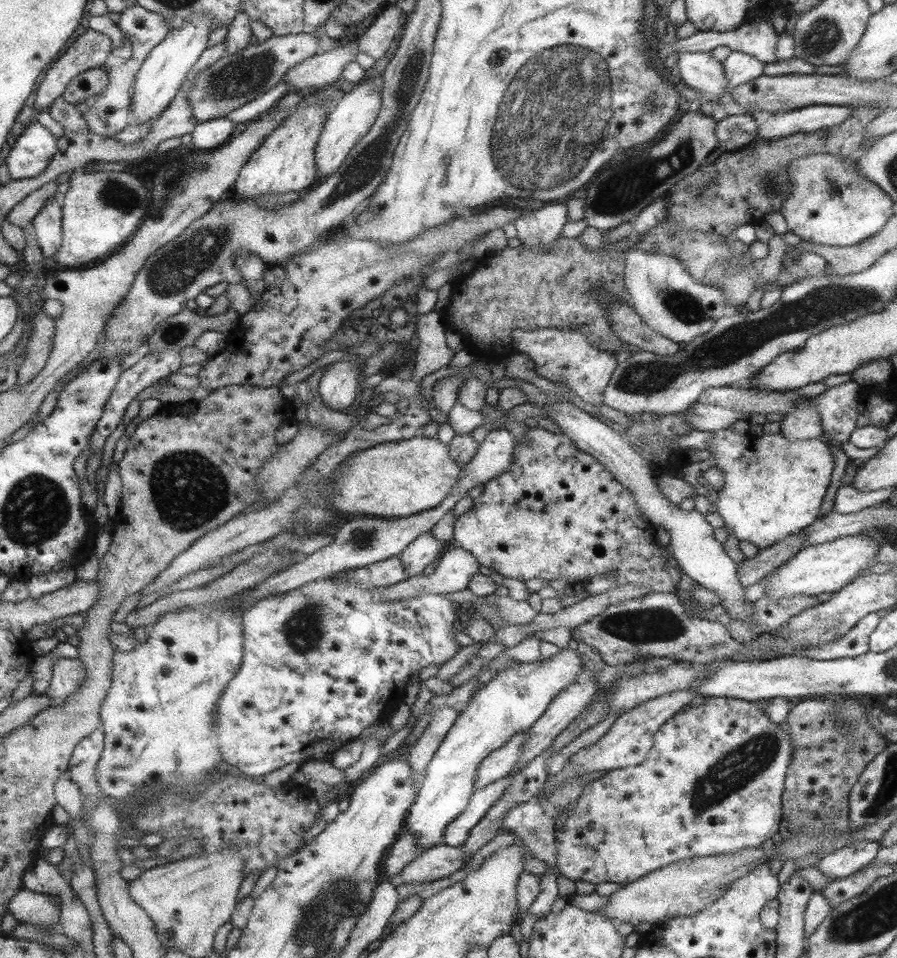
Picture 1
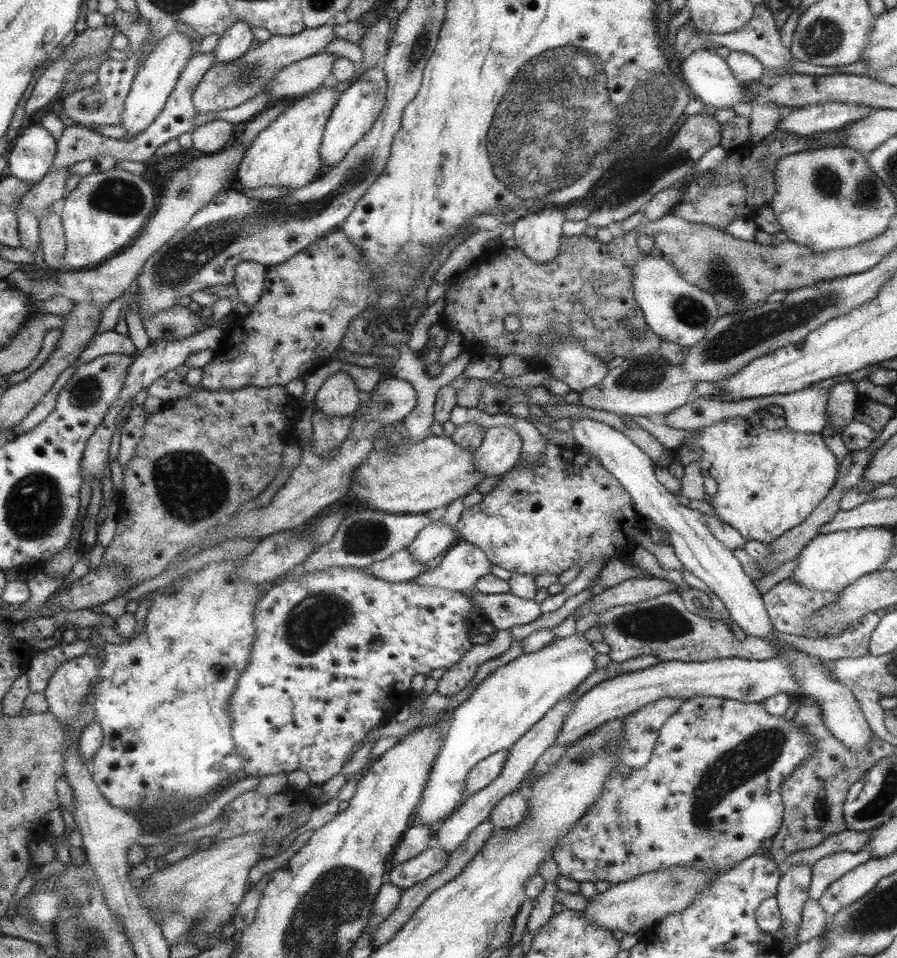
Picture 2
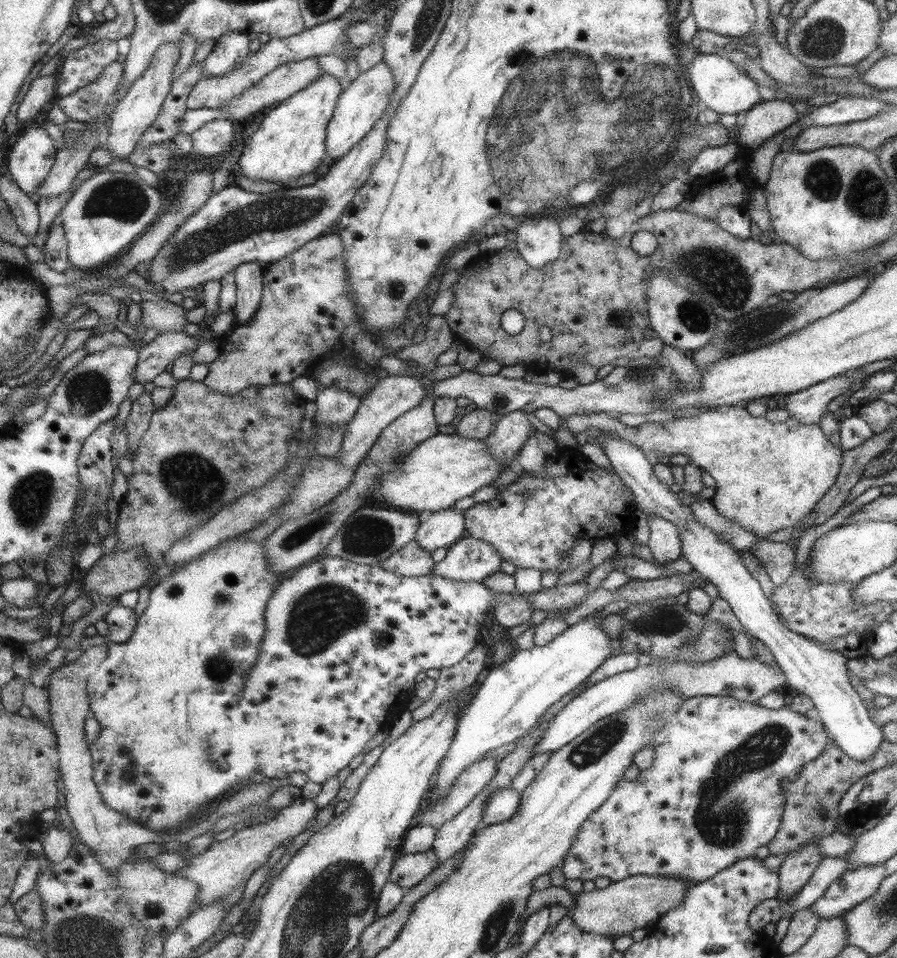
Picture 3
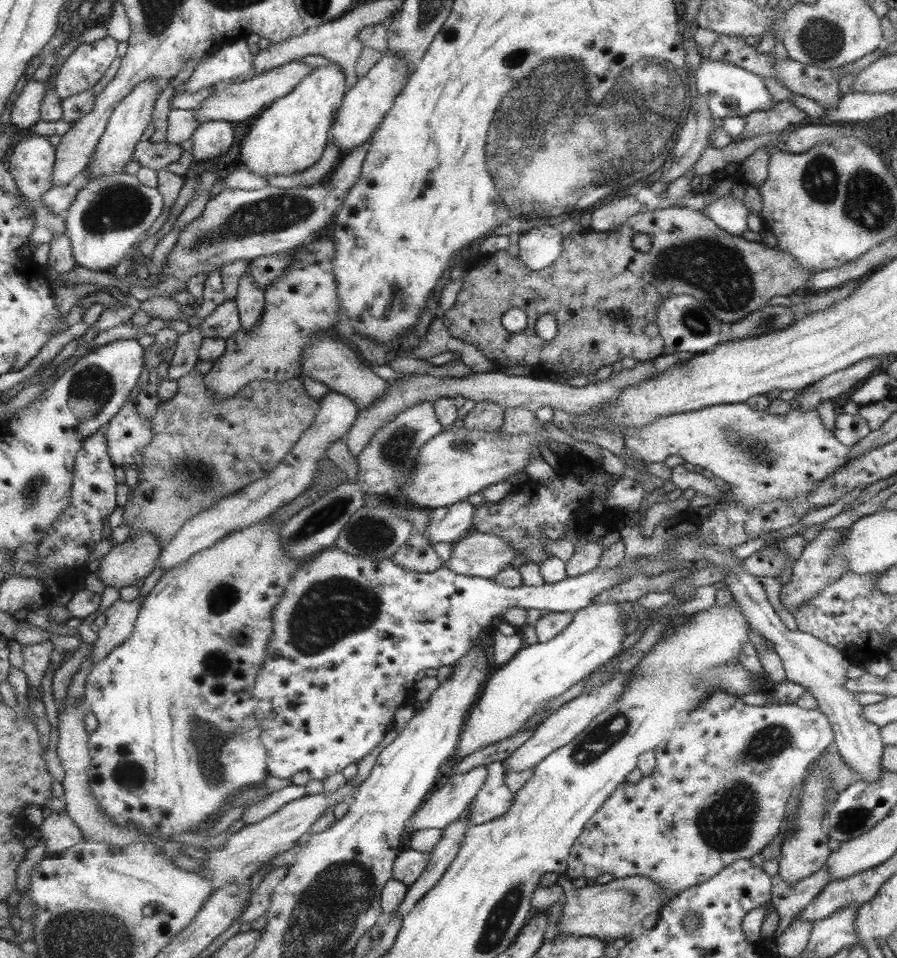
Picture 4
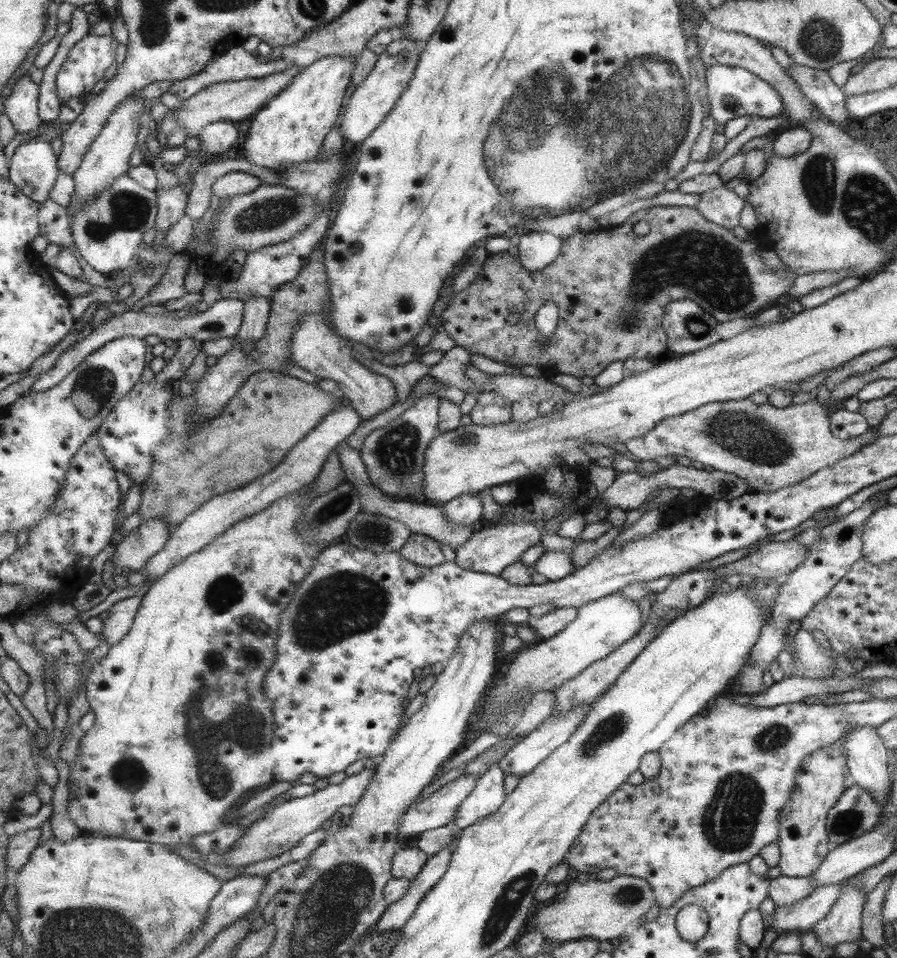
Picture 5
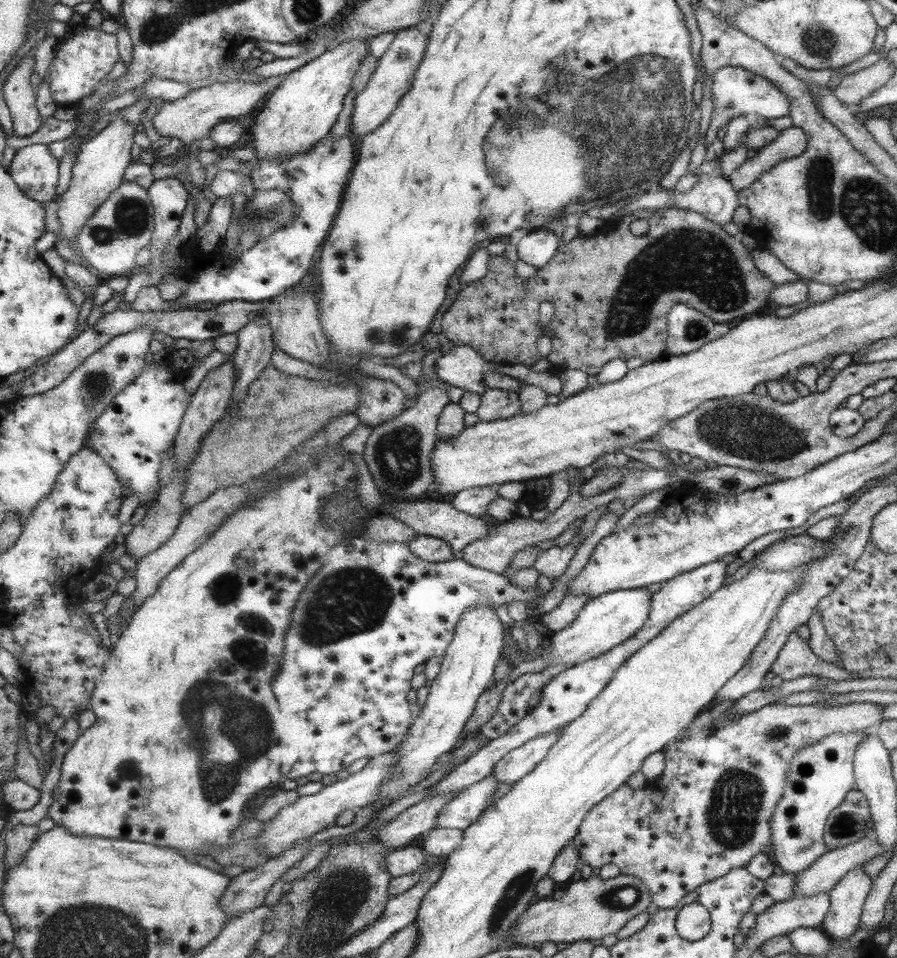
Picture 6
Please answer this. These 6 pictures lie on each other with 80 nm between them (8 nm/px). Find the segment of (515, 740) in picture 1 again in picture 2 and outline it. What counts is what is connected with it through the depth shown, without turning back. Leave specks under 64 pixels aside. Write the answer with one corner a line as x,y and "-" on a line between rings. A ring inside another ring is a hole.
499,751
489,755
488,759
482,760
466,780
466,792
464,792
464,799
462,804
473,794
487,788
492,780
497,778
501,769
504,767
505,759
507,758
507,751

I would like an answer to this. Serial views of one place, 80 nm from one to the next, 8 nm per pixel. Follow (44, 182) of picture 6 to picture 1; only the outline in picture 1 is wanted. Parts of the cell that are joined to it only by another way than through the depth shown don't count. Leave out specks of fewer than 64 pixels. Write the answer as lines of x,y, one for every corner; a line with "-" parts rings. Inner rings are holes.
36,121
27,126
16,139
5,159
14,180
38,177
54,159
58,151
58,139
51,130

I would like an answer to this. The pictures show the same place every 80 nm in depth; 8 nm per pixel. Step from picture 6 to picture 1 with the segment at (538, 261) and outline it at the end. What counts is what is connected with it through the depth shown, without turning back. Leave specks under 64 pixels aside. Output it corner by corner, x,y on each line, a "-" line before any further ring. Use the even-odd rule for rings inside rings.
549,204
545,208
526,212
514,221
516,238
521,245
536,249
539,245
549,244
559,238
558,234
566,222
566,206

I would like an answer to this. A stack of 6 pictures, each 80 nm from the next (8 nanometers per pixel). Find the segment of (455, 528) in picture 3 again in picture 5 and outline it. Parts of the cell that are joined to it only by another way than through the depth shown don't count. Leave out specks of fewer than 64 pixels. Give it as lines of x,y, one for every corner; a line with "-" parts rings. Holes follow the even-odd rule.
463,494
442,506
452,526
476,526
483,520
483,504
476,494

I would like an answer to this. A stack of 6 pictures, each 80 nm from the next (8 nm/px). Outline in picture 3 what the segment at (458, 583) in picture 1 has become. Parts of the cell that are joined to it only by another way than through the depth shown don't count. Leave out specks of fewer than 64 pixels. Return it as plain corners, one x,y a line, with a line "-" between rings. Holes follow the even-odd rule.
465,536
448,549
445,559
433,567
432,574
457,582
482,582
489,574
499,570
501,561
497,553
485,541
473,538
473,536

